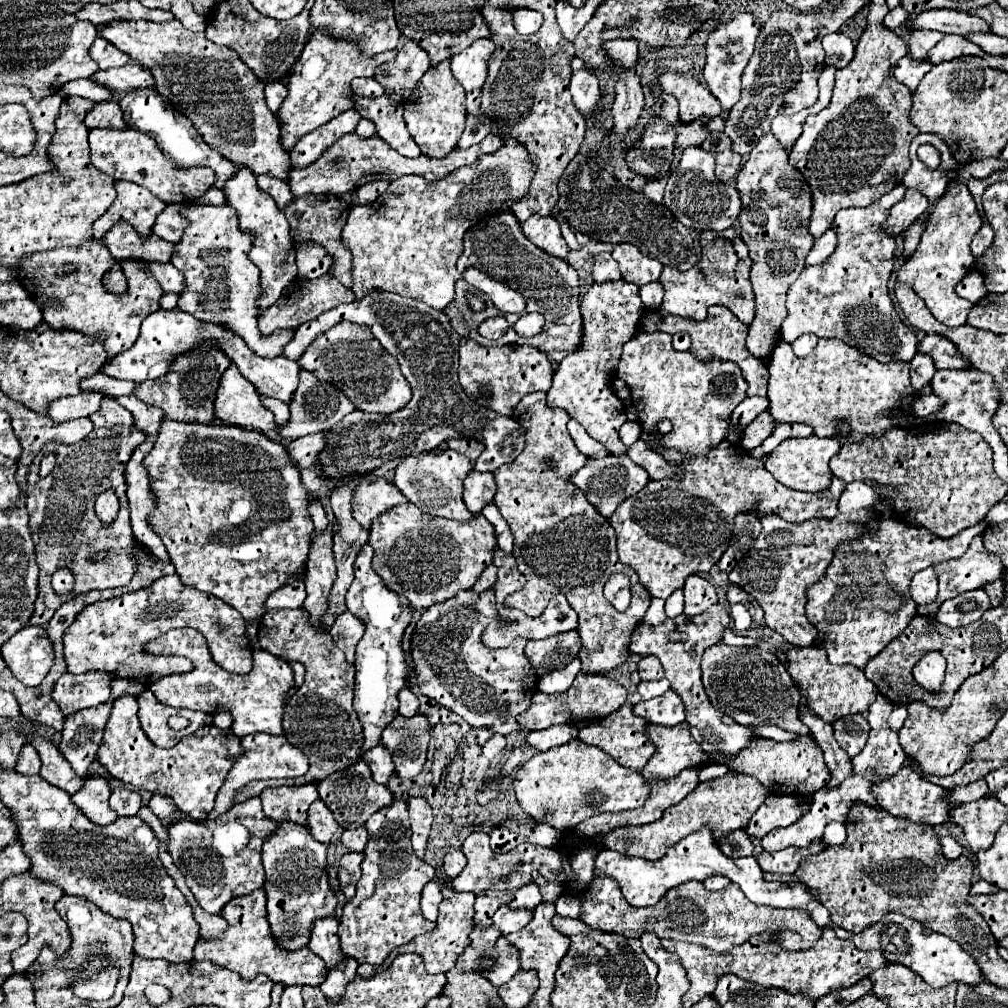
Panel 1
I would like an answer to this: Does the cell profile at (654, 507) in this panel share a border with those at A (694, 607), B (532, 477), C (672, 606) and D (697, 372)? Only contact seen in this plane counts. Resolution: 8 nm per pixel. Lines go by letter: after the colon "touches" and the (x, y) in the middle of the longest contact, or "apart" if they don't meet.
A: touches (687, 578)
B: touches (626, 563)
C: touches (673, 592)
D: touches (691, 454)

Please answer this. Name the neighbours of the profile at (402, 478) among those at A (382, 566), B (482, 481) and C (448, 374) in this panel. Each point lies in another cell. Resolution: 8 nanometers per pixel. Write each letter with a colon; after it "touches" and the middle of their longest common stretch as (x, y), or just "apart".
A: touches (438, 516)
B: touches (463, 492)
C: touches (416, 454)

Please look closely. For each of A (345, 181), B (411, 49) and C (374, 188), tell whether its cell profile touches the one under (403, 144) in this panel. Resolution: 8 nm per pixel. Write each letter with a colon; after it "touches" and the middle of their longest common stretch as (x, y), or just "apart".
A: touches (396, 150)
B: touches (393, 98)
C: apart

